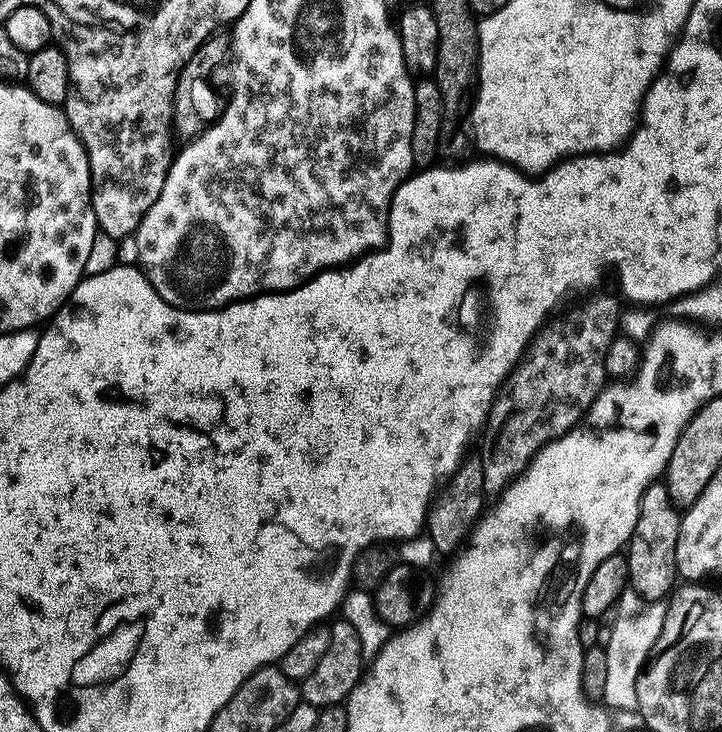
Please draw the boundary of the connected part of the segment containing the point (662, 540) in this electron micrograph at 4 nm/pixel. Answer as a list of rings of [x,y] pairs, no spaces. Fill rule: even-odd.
[[[663,482],[654,483],[644,491],[642,502],[638,506],[638,522],[626,545],[628,583],[631,591],[637,592],[642,598],[664,600],[677,583],[676,547],[680,518],[681,513],[672,503]]]

